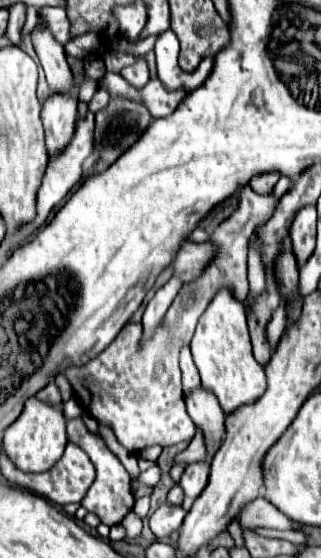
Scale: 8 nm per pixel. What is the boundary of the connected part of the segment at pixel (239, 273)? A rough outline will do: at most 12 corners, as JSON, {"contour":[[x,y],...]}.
{"contour":[[239,188],[147,346],[125,324],[65,370],[131,454],[195,436],[179,350],[221,286],[245,300],[247,244],[275,198]]}

